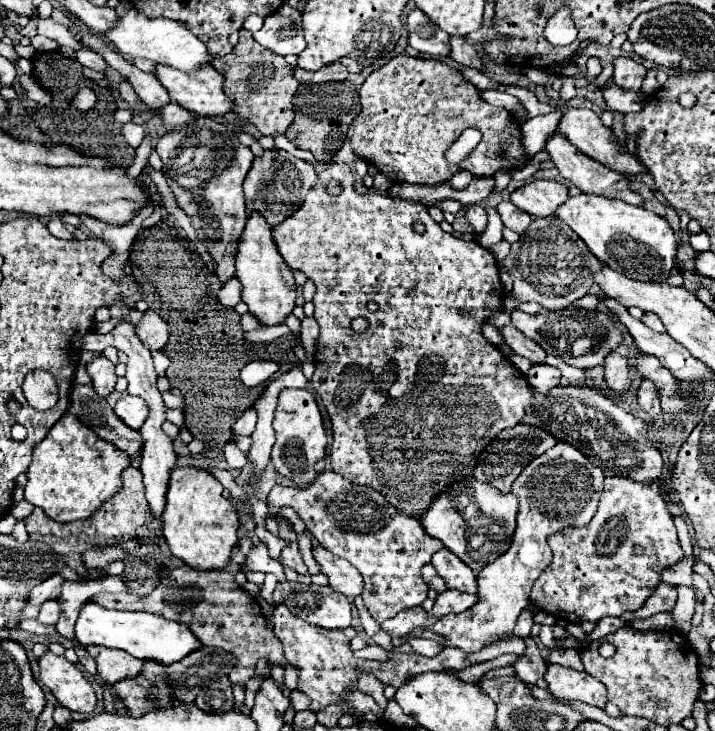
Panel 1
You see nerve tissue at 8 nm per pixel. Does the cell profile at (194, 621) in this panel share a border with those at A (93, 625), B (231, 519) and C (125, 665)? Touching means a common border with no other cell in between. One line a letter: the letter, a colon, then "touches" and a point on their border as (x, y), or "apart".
A: touches (152, 613)
B: touches (203, 570)
C: apart

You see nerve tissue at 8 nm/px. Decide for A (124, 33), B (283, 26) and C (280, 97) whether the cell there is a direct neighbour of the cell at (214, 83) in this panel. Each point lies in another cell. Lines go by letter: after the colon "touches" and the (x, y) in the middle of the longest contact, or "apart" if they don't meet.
A: touches (181, 69)
B: apart
C: touches (223, 87)

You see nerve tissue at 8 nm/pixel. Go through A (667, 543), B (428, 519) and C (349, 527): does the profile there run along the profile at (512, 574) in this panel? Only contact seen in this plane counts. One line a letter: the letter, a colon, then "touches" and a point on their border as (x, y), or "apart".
A: touches (559, 531)
B: touches (512, 534)
C: touches (400, 612)

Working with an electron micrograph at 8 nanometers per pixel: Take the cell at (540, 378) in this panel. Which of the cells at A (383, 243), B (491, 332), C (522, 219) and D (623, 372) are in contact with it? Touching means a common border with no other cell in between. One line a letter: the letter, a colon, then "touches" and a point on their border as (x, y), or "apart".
A: touches (528, 382)
B: apart
C: apart
D: apart

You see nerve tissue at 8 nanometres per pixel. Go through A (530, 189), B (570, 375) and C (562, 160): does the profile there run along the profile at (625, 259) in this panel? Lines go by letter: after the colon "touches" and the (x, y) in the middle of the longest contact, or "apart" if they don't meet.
A: touches (560, 205)
B: apart
C: touches (612, 199)

